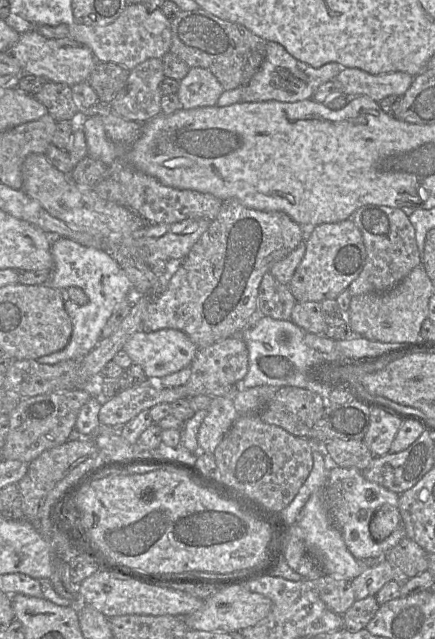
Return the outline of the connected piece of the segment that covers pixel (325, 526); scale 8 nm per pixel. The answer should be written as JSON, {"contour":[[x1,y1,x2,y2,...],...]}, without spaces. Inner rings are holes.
{"contour":[[325,489,315,490,302,508,296,524,303,531,303,540,307,552,319,564,323,573,334,578,353,580,369,566,379,560,358,560,347,549,342,535,333,524,325,503]]}

